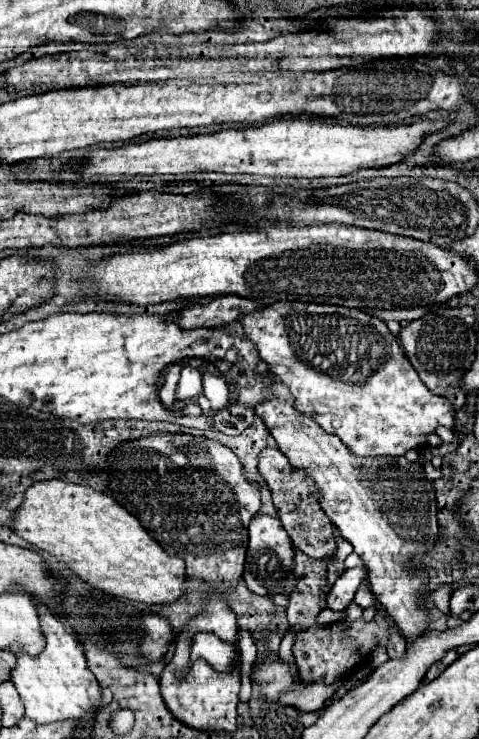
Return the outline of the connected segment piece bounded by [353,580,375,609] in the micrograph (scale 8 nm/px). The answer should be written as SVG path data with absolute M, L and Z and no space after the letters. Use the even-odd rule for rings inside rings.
M364 580L359 586L353 601L363 609L374 605L375 598L370 589L367 588L366 580Z

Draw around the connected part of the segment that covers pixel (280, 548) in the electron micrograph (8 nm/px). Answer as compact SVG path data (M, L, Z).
M256 515L250 523L250 543L248 543L248 555L244 565L244 581L248 589L256 595L278 595L278 593L290 595L292 567L294 567L294 547L288 533L280 527L278 517Z

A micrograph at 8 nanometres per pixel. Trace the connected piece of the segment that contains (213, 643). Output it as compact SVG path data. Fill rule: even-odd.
M194 633L190 649L190 663L196 659L206 659L214 671L230 673L238 665L238 649L230 643L224 643L214 633Z

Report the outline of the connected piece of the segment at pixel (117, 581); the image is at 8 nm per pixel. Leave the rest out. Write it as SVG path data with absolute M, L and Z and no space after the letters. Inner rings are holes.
M60 479L32 485L26 493L22 507L16 511L12 529L40 551L46 551L54 555L58 561L66 563L78 577L82 577L82 581L86 581L96 589L102 589L108 595L146 603L146 605L166 605L166 603L176 603L186 593L188 577L184 571L184 561L160 549L160 545L142 529L140 521L136 521L112 497L98 493L90 487L66 483Z

